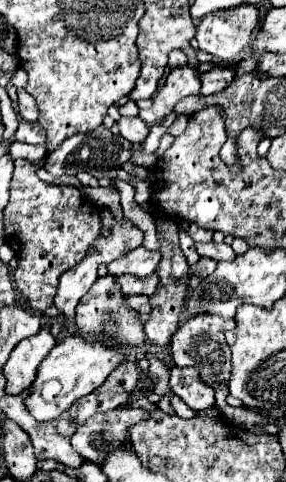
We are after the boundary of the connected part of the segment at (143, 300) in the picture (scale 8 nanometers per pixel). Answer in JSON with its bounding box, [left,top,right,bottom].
[129,295,151,313]

